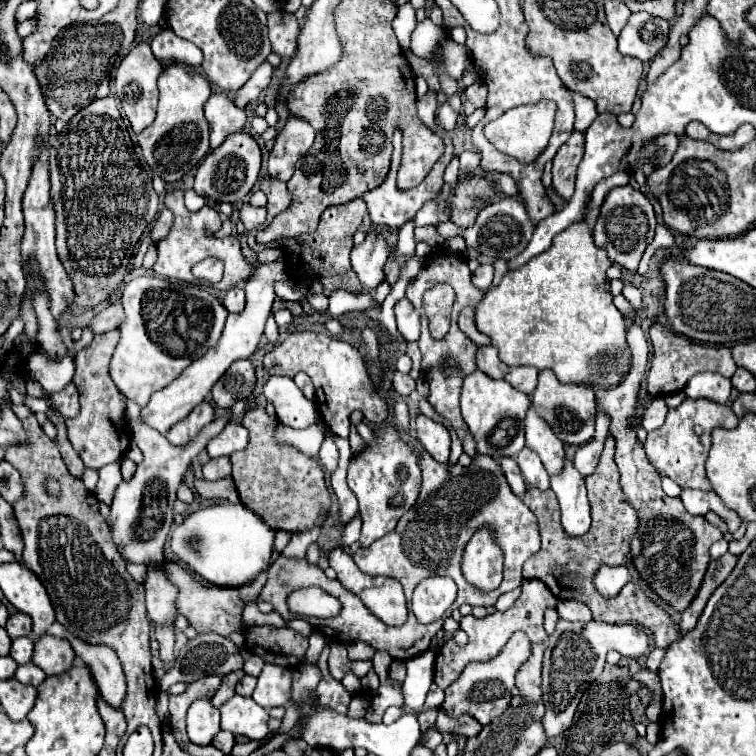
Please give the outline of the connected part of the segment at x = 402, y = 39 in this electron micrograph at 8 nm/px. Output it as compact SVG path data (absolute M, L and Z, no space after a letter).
M410 2L398 6L398 14L392 20L392 28L394 28L394 34L396 34L402 50L410 50L410 34L416 28L416 12Z

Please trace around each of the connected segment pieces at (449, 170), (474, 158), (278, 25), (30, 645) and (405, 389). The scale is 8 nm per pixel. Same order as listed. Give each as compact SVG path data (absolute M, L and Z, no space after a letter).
M454 157L450 164L445 169L443 176L444 183L450 186L450 193L448 195L448 198L454 196L455 193L454 186L459 177L458 171L459 171L459 159L457 157Z
M466 150L462 156L460 156L460 168L464 172L472 172L474 168L480 166L480 154L474 152L474 150Z
M278 10L268 14L268 38L272 44L272 52L282 58L292 58L296 52L296 40L300 32L300 22L294 14Z
M16 638L12 642L10 648L10 656L18 662L18 664L28 664L32 660L32 652L34 652L34 640L28 638Z
M396 372L392 378L392 387L402 396L410 396L410 392L416 389L416 382L410 378L410 374Z

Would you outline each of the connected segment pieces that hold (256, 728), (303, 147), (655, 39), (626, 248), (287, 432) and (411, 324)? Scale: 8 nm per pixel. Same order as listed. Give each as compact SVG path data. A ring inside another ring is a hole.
M232 696L224 706L220 706L220 728L232 732L234 736L242 734L250 740L264 740L268 736L268 712L258 706L252 698Z
M288 116L284 128L276 136L276 144L268 158L268 172L272 178L288 182L294 174L294 164L314 142L314 128L296 116Z
M636 12L618 36L618 50L624 56L636 56L642 62L650 62L666 46L668 32L670 24L664 18Z
M632 186L612 188L606 194L600 208L600 216L594 226L594 242L598 248L604 248L608 252L608 258L614 264L626 270L636 270L646 246L654 238L654 228L656 228L656 216L652 202L640 190Z
M280 424L276 430L276 438L278 438L278 442L290 444L290 446L298 448L300 452L306 452L306 456L316 458L318 450L322 446L322 440L324 440L324 430L316 424L312 424L310 428L304 428L304 430L294 430L290 426Z
M402 298L396 306L396 322L398 322L398 330L404 336L406 342L416 342L420 336L420 312L406 300Z

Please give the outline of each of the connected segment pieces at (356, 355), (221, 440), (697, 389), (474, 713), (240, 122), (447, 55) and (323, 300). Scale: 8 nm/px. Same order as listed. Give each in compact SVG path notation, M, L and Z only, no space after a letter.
M294 332L264 356L264 368L274 376L288 378L294 378L294 374L298 372L306 372L314 382L316 406L324 424L340 438L348 438L350 414L354 410L362 410L364 418L370 424L382 424L388 418L386 398L376 392L360 350L356 350L348 342L334 340L332 336L318 332Z
M228 422L224 430L208 442L206 452L210 458L230 456L238 450L244 450L246 444L248 444L248 430L240 422Z
M702 372L696 374L684 388L688 398L706 398L712 400L716 404L726 404L732 392L732 384L728 378L724 378L722 374L714 374L714 372Z
M516 632L512 636L512 640L504 646L504 650L494 658L494 660L488 660L488 662L470 662L464 672L458 676L458 680L454 684L450 684L446 688L446 698L442 702L442 710L448 714L448 716L462 716L462 714L470 714L472 718L476 718L482 726L486 726L492 718L500 716L506 706L510 704L510 690L514 688L514 672L516 670L504 670L506 664L512 664L512 662L524 662L528 652L530 650L530 640L524 632Z
M214 92L206 104L204 112L210 124L210 148L218 148L230 134L240 132L246 122L246 114L238 108L230 94Z
M446 36L440 44L440 56L444 58L444 64L446 64L446 70L452 78L460 78L464 68L472 64L472 58L470 58L470 50L464 46L464 44L456 44L452 42L450 36Z
M308 293L306 296L311 306L318 312L325 312L328 308L328 297L324 294L311 294Z

